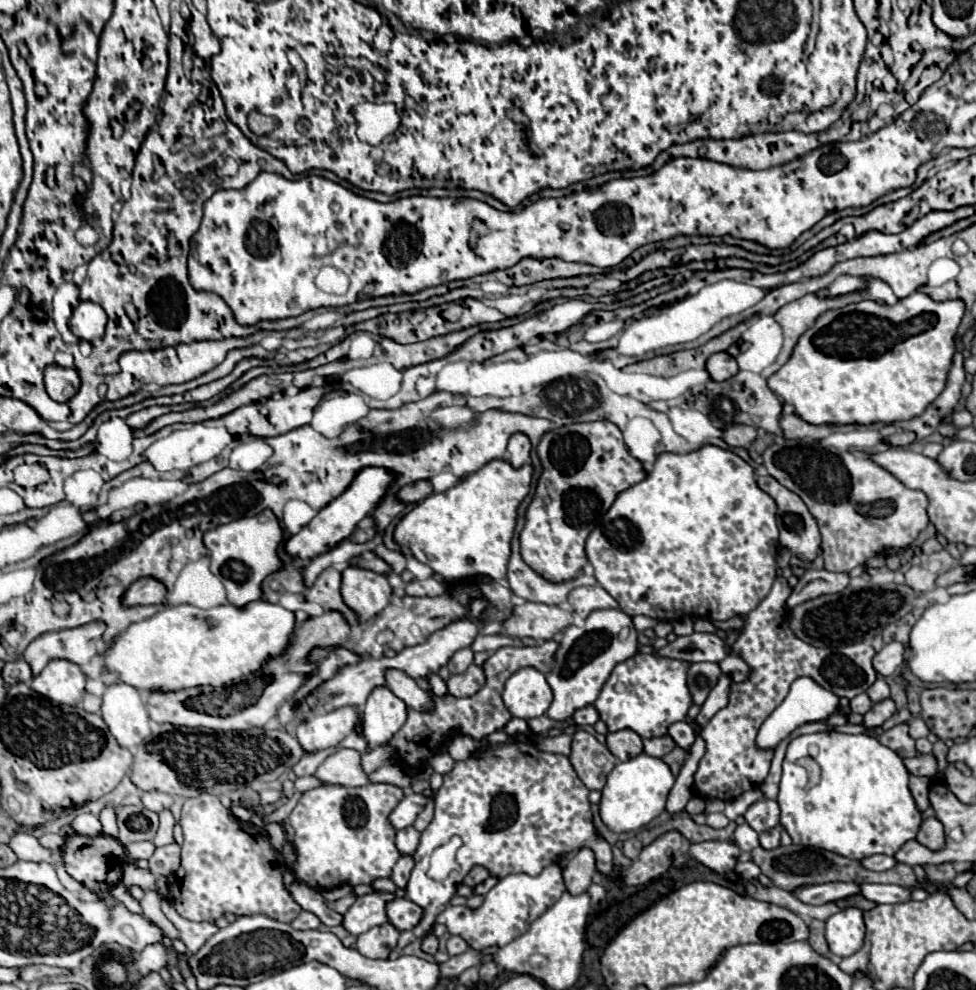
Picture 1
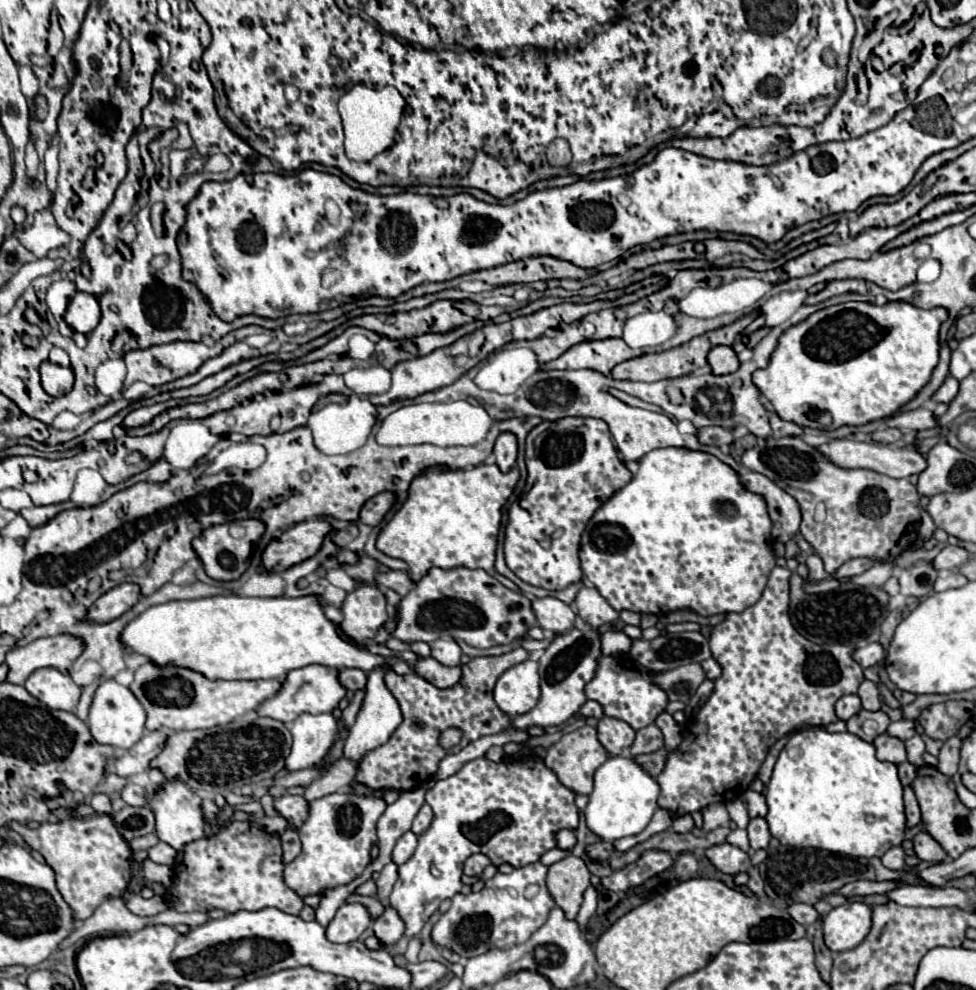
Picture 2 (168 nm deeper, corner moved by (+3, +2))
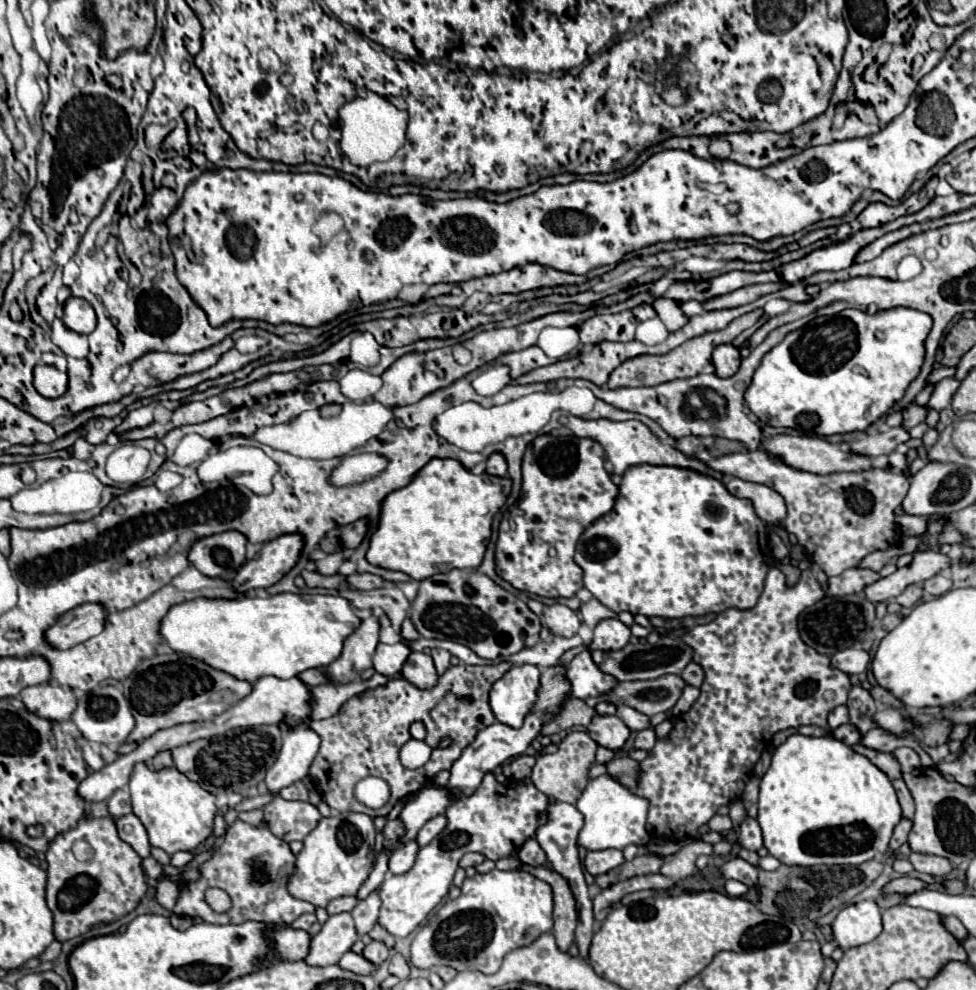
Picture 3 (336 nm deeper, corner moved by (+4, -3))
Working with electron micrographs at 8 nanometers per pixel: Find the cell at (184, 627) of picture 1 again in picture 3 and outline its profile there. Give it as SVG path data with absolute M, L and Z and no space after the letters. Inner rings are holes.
M275 594L267 598L239 596L235 600L195 598L169 610L169 614L161 622L161 634L175 652L199 658L217 670L253 684L261 676L293 678L303 670L329 666L335 658L339 658L343 640L359 624L361 618L357 616L351 602L343 596L331 594Z

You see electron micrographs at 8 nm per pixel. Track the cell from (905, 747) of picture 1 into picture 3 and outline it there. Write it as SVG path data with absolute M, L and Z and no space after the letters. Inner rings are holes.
M853 744L851 748L857 754L863 754L865 758L869 758L881 772L885 772L889 776L889 780L901 778L901 766L899 766L899 762L891 754L883 754L883 752L877 752L877 750L869 750L863 744Z

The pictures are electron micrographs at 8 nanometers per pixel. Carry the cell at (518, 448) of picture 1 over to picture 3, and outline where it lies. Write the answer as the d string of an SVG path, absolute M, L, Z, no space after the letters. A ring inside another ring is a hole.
M491 454L487 458L487 474L491 476L507 476L507 464L505 464L505 458L501 454Z

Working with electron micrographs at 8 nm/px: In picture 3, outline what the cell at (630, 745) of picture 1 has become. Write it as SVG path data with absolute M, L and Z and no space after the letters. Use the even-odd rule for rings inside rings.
M595 714L591 724L587 726L587 732L599 746L619 750L625 744L625 740L629 738L631 730L623 724L623 720L619 716L599 716L599 714Z

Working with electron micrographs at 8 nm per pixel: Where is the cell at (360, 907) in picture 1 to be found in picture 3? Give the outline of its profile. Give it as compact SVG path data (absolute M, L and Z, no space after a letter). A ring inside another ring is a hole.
M349 912L329 916L321 932L311 938L309 956L305 956L305 962L309 966L319 966L319 968L337 964L337 960L341 960L341 956L353 946L355 940L357 932Z

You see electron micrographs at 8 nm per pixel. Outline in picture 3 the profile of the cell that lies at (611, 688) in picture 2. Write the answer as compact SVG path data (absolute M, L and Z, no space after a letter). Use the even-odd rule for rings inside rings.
M589 650L577 654L569 662L565 676L567 676L569 684L571 684L569 698L581 698L581 700L585 700L589 696L605 694L605 692L609 692L615 686L615 678L605 674L605 672L601 672L593 664Z

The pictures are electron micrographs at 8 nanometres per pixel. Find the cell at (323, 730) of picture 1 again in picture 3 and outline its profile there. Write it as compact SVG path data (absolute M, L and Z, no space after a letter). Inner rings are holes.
M307 722L297 724L295 730L285 736L283 748L273 768L269 768L265 776L267 790L277 796L281 788L287 788L303 780L317 752L319 752L319 736L309 728Z

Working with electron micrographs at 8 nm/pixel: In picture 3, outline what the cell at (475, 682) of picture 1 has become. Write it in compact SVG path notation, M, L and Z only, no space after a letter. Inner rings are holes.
M411 652L401 668L401 676L415 684L417 688L433 688L437 684L437 672L433 668L433 660L425 652Z

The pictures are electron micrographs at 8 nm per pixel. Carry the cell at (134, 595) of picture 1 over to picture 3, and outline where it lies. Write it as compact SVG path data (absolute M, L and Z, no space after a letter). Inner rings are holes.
M81 604L65 612L57 624L45 630L45 642L57 650L69 650L103 630L105 610L101 604Z

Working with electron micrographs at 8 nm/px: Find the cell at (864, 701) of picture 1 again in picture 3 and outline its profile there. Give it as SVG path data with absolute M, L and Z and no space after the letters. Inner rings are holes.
M837 706L831 714L829 714L829 728L839 728L841 724L847 724L849 722L849 714L847 714L847 708L845 706Z

